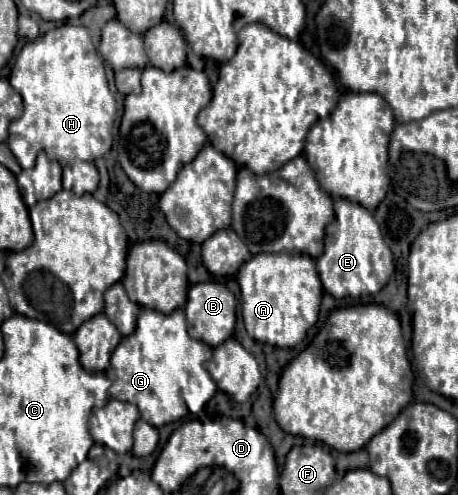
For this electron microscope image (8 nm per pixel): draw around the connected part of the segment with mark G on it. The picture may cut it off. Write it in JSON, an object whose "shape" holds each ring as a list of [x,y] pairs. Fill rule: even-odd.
{"shape":[[[143,308],[137,318],[135,332],[125,336],[113,352],[109,370],[105,374],[113,382],[107,390],[111,394],[109,399],[133,402],[139,408],[141,418],[145,418],[145,422],[151,426],[157,426],[159,436],[159,426],[175,422],[189,412],[197,414],[217,392],[217,386],[205,368],[209,358],[211,346],[187,334],[183,308],[177,308],[171,314]]]}

